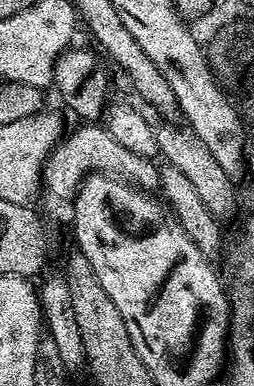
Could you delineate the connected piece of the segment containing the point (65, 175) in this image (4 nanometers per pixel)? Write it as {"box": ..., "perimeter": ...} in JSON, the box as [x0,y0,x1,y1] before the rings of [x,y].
{"box":[43,124,160,204],"perimeter":[[[81,124],[78,126],[78,130],[70,129],[66,133],[65,137],[58,142],[57,147],[49,153],[49,158],[45,162],[43,186],[46,191],[49,189],[51,197],[58,198],[65,204],[72,203],[77,197],[77,189],[84,184],[86,178],[98,172],[112,174],[114,178],[132,183],[138,188],[160,187],[159,169],[150,159],[139,156],[123,144],[119,144],[119,140],[115,140],[115,136],[111,136],[111,132],[106,130],[104,125]]]}

